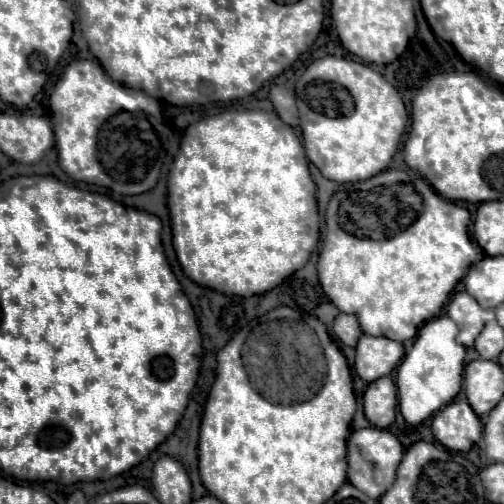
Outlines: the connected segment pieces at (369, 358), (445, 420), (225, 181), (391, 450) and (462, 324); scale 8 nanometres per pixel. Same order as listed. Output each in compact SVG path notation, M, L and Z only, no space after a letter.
M362 335L356 345L356 373L362 381L376 381L390 375L404 357L402 343L386 337Z
M452 401L432 419L434 437L452 451L470 451L482 437L482 423L466 401Z
M231 109L188 125L182 137L182 145L168 173L168 209L170 209L170 223L172 223L172 243L184 273L198 285L216 289L226 295L250 297L250 295L262 295L274 289L294 271L304 267L304 263L310 259L312 249L318 243L320 225L318 225L318 207L316 207L316 185L308 171L308 159L294 129L286 125L274 111Z
M376 427L356 429L348 439L348 481L356 489L362 489L362 493L366 493L368 497L378 499L394 483L396 467L402 461L402 455L404 447L390 431Z
M460 291L450 299L446 313L458 325L458 343L464 347L474 345L474 339L482 331L482 327L490 319L494 319L494 313L482 309L478 301L474 301L474 297L470 297L466 291Z

